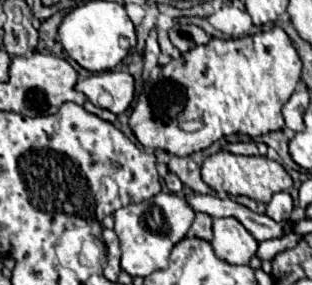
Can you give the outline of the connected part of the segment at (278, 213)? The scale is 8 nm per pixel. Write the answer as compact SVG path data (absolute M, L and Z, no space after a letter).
M279 192L273 196L273 200L267 204L267 216L275 218L275 222L287 220L293 210L293 198L289 192Z

